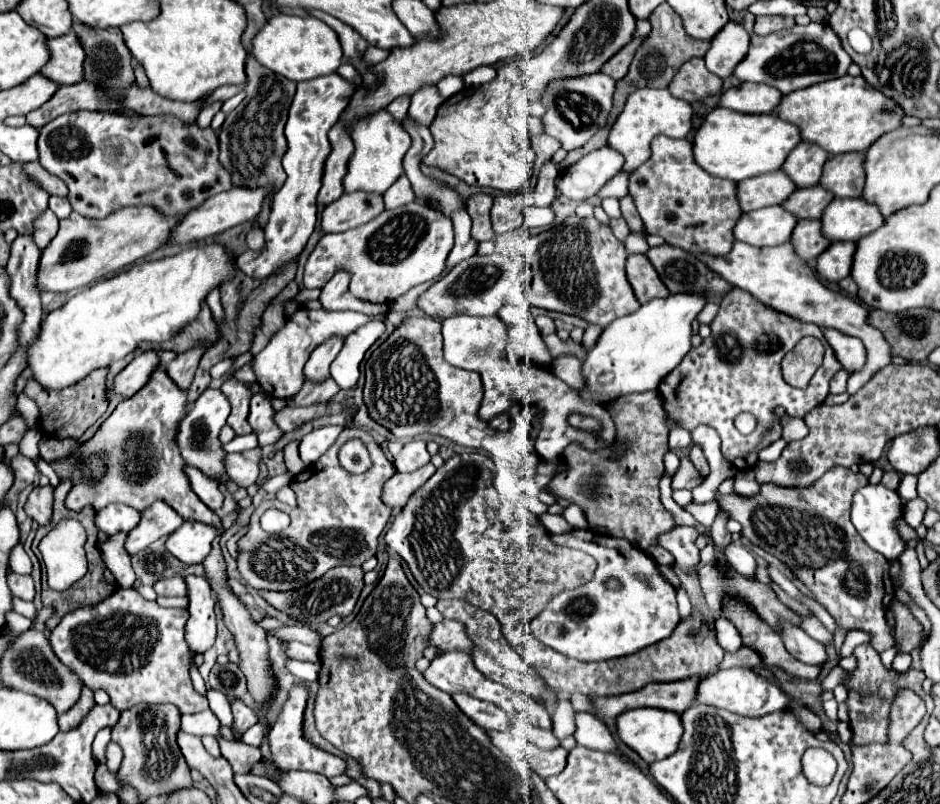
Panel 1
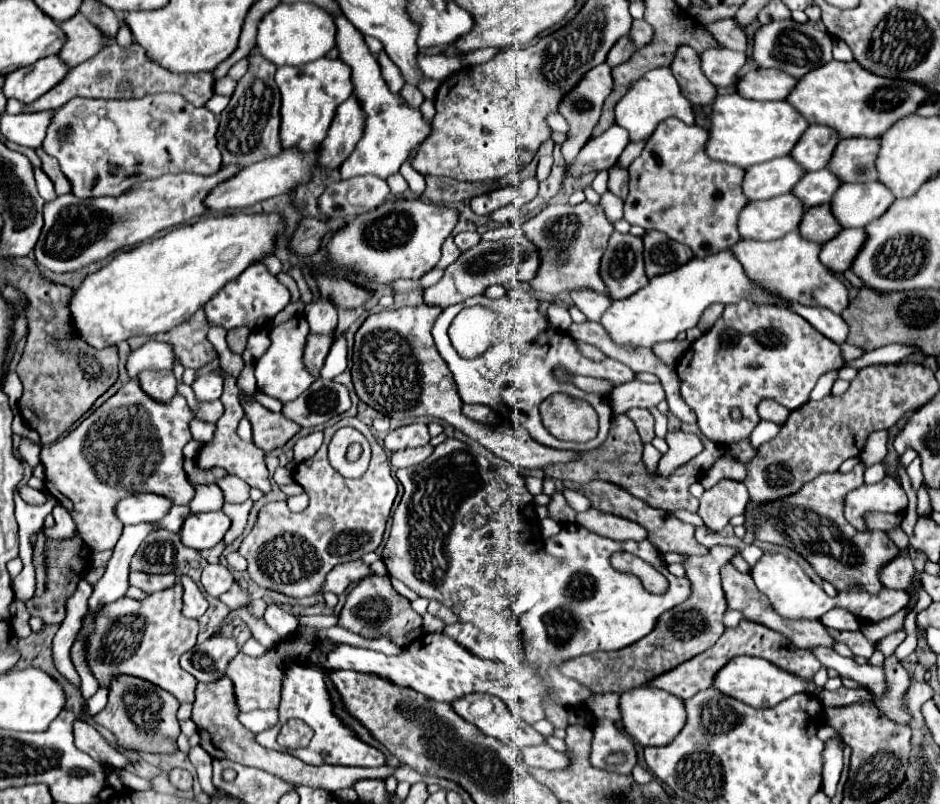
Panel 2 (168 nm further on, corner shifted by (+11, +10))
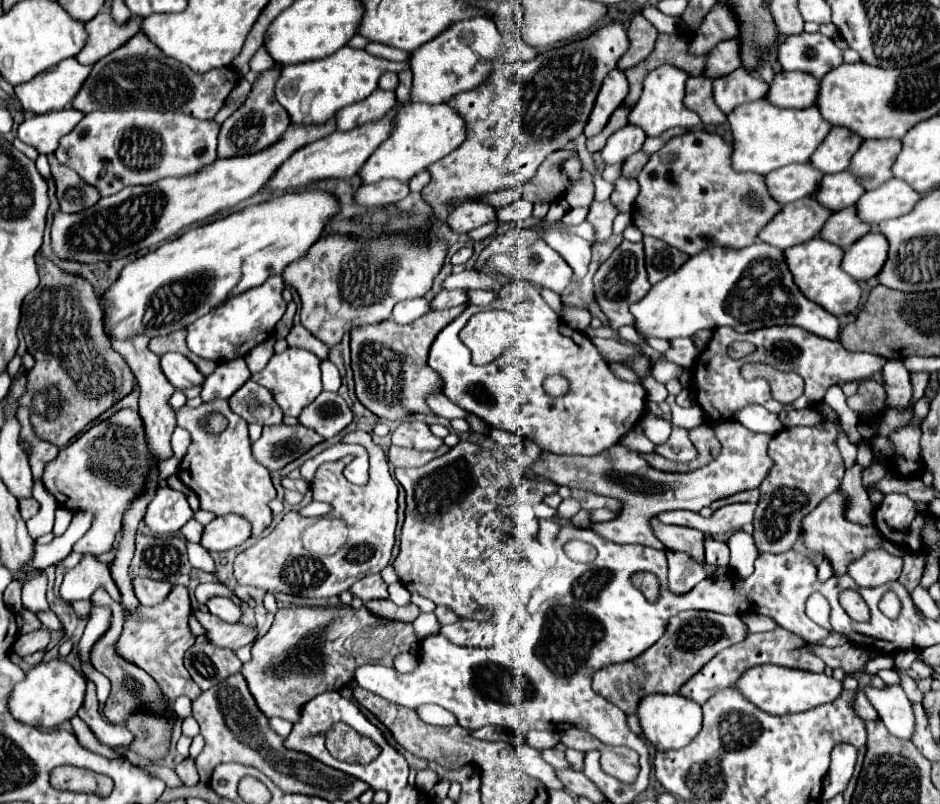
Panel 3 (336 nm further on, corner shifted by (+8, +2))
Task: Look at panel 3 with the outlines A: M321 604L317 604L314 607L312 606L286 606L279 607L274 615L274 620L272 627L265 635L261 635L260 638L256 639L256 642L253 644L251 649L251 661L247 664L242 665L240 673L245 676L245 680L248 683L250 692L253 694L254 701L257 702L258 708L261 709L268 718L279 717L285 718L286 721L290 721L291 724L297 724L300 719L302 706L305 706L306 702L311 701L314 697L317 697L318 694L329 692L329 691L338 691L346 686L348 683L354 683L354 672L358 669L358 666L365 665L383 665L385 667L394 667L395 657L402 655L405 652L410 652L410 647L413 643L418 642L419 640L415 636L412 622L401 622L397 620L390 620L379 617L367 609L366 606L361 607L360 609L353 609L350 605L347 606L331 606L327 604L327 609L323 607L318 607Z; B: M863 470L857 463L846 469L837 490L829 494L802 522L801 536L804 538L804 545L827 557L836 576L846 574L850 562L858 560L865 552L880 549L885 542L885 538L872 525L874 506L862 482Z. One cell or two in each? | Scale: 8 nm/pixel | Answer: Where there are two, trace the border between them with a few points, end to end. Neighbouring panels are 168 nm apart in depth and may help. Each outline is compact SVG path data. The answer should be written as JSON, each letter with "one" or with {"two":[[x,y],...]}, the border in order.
{"A":"one","B":{"two":[[836,490],[845,497],[844,516],[852,522],[872,526]]}}

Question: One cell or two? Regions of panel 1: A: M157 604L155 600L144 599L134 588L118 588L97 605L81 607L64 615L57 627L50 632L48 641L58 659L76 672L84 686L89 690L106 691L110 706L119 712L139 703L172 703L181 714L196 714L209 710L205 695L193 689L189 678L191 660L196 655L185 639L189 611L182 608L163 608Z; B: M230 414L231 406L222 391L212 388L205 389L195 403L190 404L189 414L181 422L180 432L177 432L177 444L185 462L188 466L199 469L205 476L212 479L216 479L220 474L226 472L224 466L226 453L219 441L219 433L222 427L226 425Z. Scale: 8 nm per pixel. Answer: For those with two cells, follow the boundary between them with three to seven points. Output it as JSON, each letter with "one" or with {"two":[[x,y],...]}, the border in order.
{"A":"one","B":"one"}

